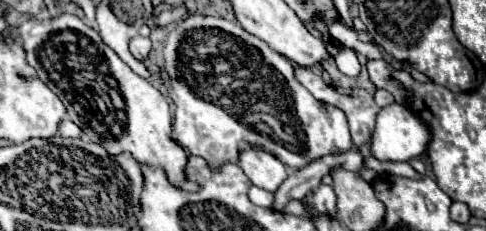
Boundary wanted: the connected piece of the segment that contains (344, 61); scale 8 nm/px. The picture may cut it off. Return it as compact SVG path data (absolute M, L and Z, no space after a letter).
M343 48L341 54L335 56L335 62L337 62L339 70L361 70L357 54L353 50L349 50L349 48Z

